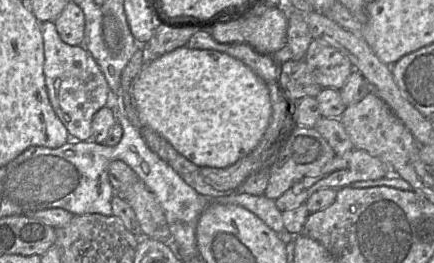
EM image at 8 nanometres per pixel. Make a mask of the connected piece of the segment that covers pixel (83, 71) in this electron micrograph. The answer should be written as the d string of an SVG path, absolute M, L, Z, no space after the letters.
M54 22L41 24L44 43L44 76L50 103L65 125L70 140L92 141L94 115L109 101L109 85L92 55L83 45L71 46L60 38Z

